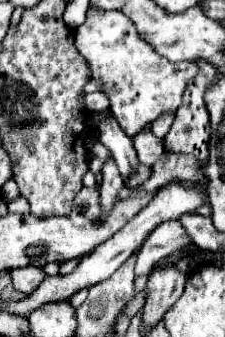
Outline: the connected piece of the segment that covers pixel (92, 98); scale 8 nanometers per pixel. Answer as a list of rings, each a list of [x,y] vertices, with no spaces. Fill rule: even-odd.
[[[96,91],[96,93],[88,93],[84,99],[86,105],[90,105],[90,113],[94,111],[106,111],[108,109],[108,97],[104,97],[104,93]]]

